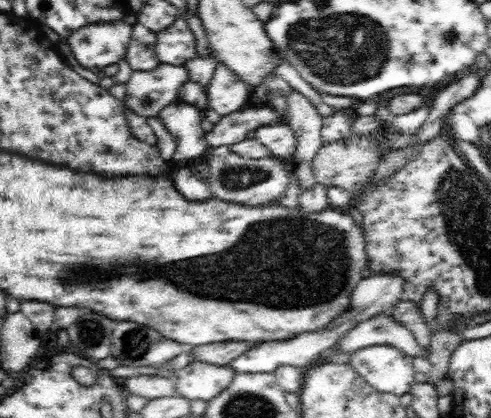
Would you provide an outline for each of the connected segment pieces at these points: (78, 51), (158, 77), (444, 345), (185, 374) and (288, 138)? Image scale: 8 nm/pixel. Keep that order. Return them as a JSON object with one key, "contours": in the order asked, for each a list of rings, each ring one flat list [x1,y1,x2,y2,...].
{"contours":[[[126,20,108,26,86,26,72,34,68,44,80,66,100,72,102,68,126,58,128,46,132,42,132,32,134,24,128,24]],[[160,64,158,70,154,72,132,72,132,78,124,84,126,86,126,98,122,100,122,104,126,106,126,110,132,110,136,112,138,116,144,116,144,118,156,118,156,114,164,108,164,106,170,106,178,96,176,96,176,90,180,86,188,86,188,70,182,66,170,66,170,64]],[[444,330,444,332,438,332,438,334,430,336,430,350,432,350,430,362,434,366,432,374,430,374,432,376,430,382,438,382,442,378,448,378,452,354,464,342,468,342,468,340,464,340,460,334,450,332,450,330]],[[196,362,176,372,176,394,178,398,184,398,188,402,210,402,226,388,226,384,230,384,234,374,236,372,226,370,226,366,210,366,204,362]],[[268,124,262,128,256,128,256,138,264,144,264,148,272,156,276,156,276,160,288,162,288,166,292,166,292,160,294,160,296,148,298,148,298,140,290,126]]]}

